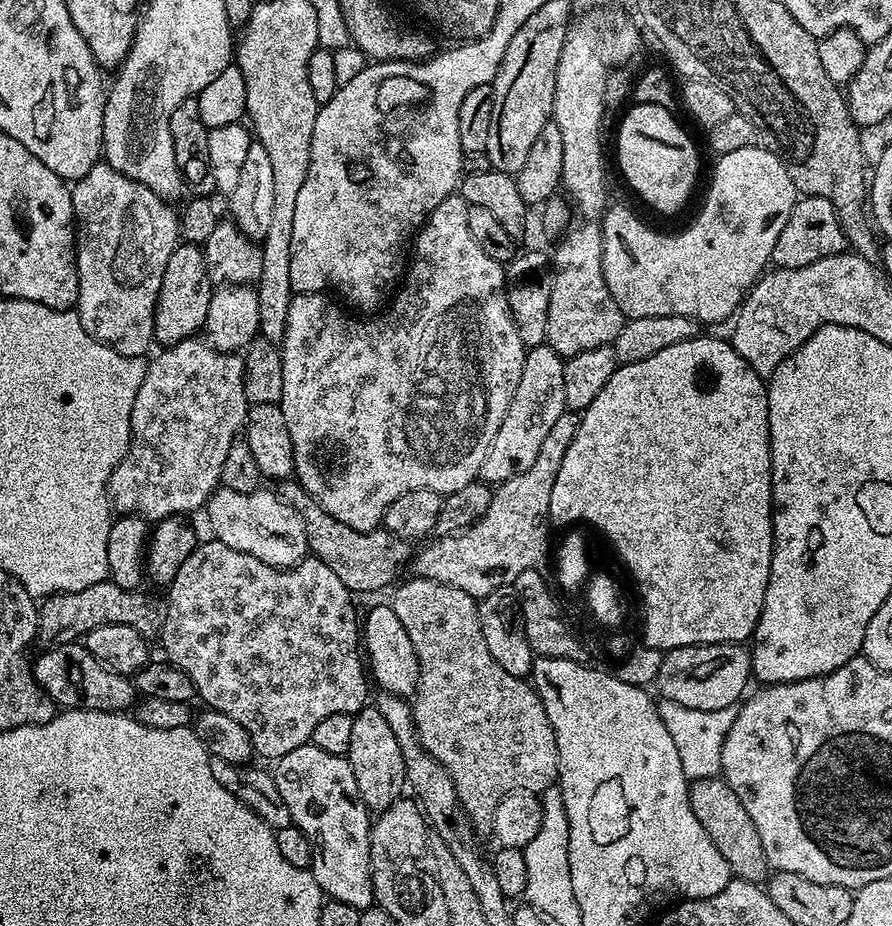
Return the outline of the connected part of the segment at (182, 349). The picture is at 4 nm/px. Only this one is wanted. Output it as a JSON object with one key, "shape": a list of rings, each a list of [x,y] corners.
{"shape":[[[193,338],[167,345],[152,361],[147,361],[142,386],[138,386],[130,414],[132,435],[128,438],[128,451],[117,462],[106,489],[111,507],[115,511],[117,508],[117,513],[163,518],[205,507],[208,497],[220,484],[222,462],[226,462],[226,454],[248,417],[250,403],[244,393],[245,361],[238,357],[220,352],[207,339]]]}

